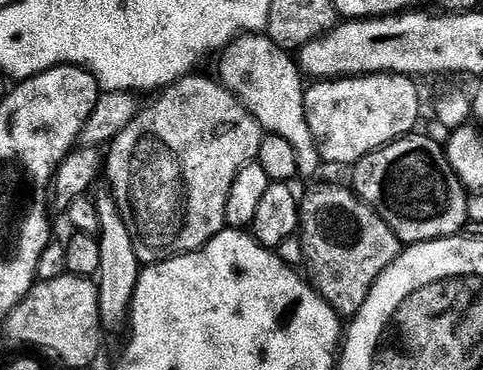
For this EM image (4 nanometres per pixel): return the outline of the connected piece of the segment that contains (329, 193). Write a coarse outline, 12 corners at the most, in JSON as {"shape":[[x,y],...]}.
{"shape":[[348,187],[300,203],[314,288],[359,313],[402,242]]}

